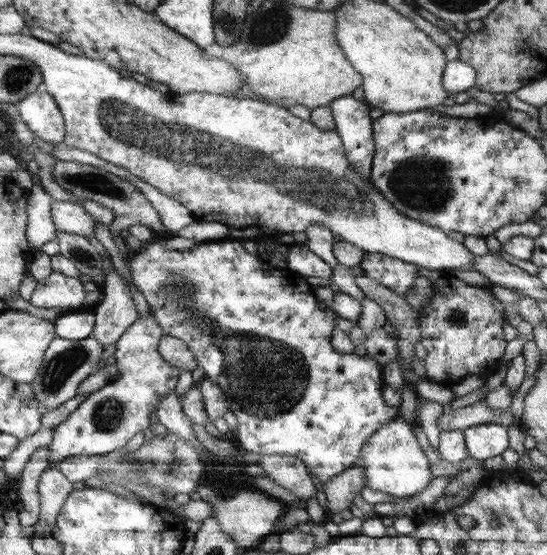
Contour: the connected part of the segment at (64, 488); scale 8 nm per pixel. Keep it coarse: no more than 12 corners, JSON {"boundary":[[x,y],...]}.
{"boundary":[[56,466],[40,478],[36,537],[49,537],[57,516],[74,491]]}

